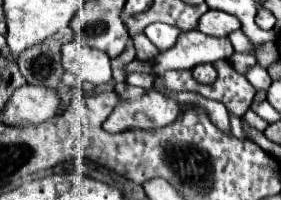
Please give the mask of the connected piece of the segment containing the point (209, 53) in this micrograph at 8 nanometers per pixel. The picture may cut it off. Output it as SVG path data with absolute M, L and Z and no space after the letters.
M198 30L182 32L170 50L160 52L150 62L132 60L126 66L126 72L130 74L140 70L146 74L164 74L166 70L182 70L182 68L194 68L206 62L228 60L232 54L234 54L234 48L228 38L206 36Z

